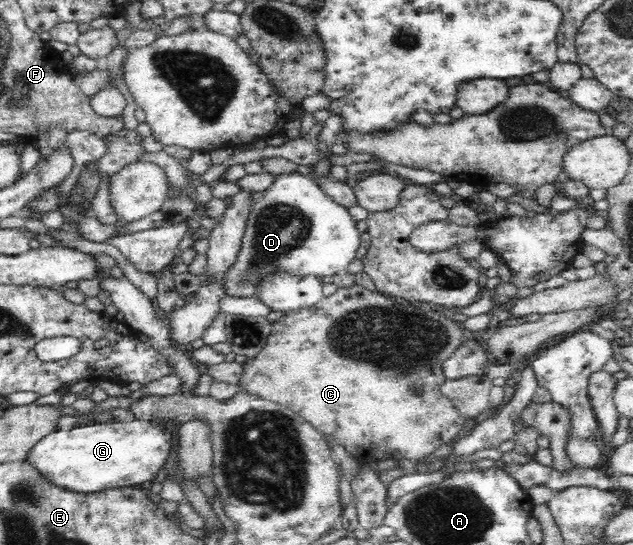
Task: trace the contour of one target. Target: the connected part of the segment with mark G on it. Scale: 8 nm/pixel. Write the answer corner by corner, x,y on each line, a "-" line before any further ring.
135,419
128,422
114,420
104,424
87,421
67,431
56,429
31,447
26,461
55,486
79,494
91,494
110,488
140,486
141,483
154,480
154,475
166,463
170,450
173,449
171,434
159,422

